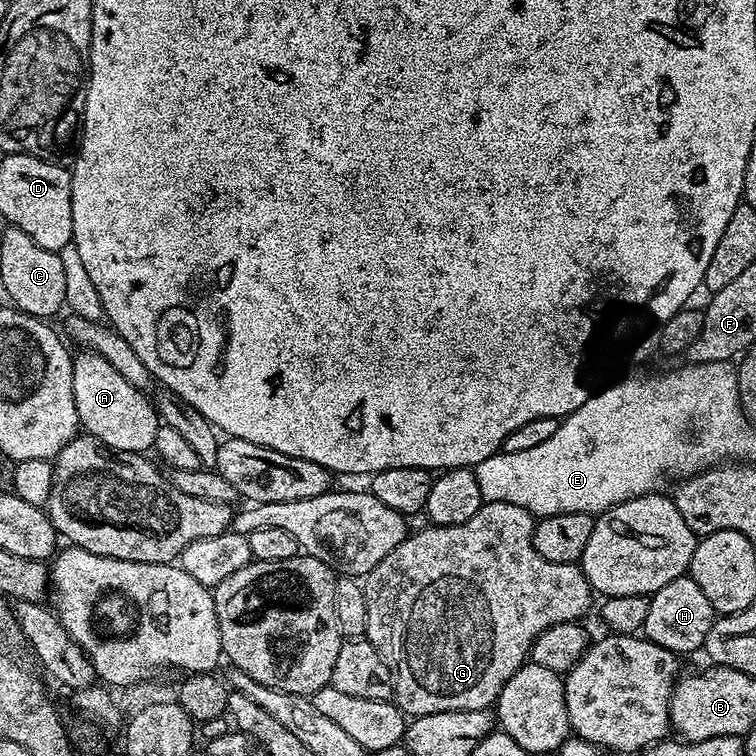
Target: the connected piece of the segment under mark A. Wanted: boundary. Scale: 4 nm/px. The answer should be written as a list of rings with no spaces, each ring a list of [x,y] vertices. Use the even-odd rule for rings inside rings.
[[[80,350],[72,357],[72,373],[74,374],[74,406],[78,410],[80,427],[87,435],[92,436],[101,444],[114,452],[147,453],[154,446],[154,434],[158,434],[162,423],[156,405],[145,393],[139,392],[102,354]]]

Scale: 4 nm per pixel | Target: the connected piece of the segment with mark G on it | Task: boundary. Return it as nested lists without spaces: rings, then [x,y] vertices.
[[[485,502],[481,504],[478,514],[474,514],[474,518],[469,518],[466,522],[458,522],[454,526],[427,526],[421,532],[413,531],[398,546],[394,546],[394,550],[390,550],[390,554],[386,554],[386,558],[382,558],[382,562],[378,562],[378,566],[374,566],[374,570],[370,570],[368,575],[363,577],[364,593],[366,594],[366,638],[374,646],[374,650],[378,650],[380,659],[386,662],[386,666],[392,672],[392,695],[394,703],[405,717],[415,718],[417,716],[425,716],[426,714],[438,714],[439,712],[453,712],[454,710],[482,710],[483,708],[491,709],[495,705],[497,698],[500,697],[502,686],[506,686],[506,682],[510,682],[510,678],[522,667],[529,659],[532,644],[538,638],[538,634],[542,634],[544,630],[550,626],[558,626],[562,622],[570,622],[571,620],[579,621],[580,615],[587,610],[592,604],[594,593],[588,580],[584,576],[584,571],[580,569],[579,563],[574,564],[555,564],[554,562],[546,562],[546,558],[542,558],[542,554],[538,554],[538,550],[534,550],[534,542],[532,535],[536,529],[536,520],[531,512],[527,512],[522,506],[514,506],[510,502]]]

